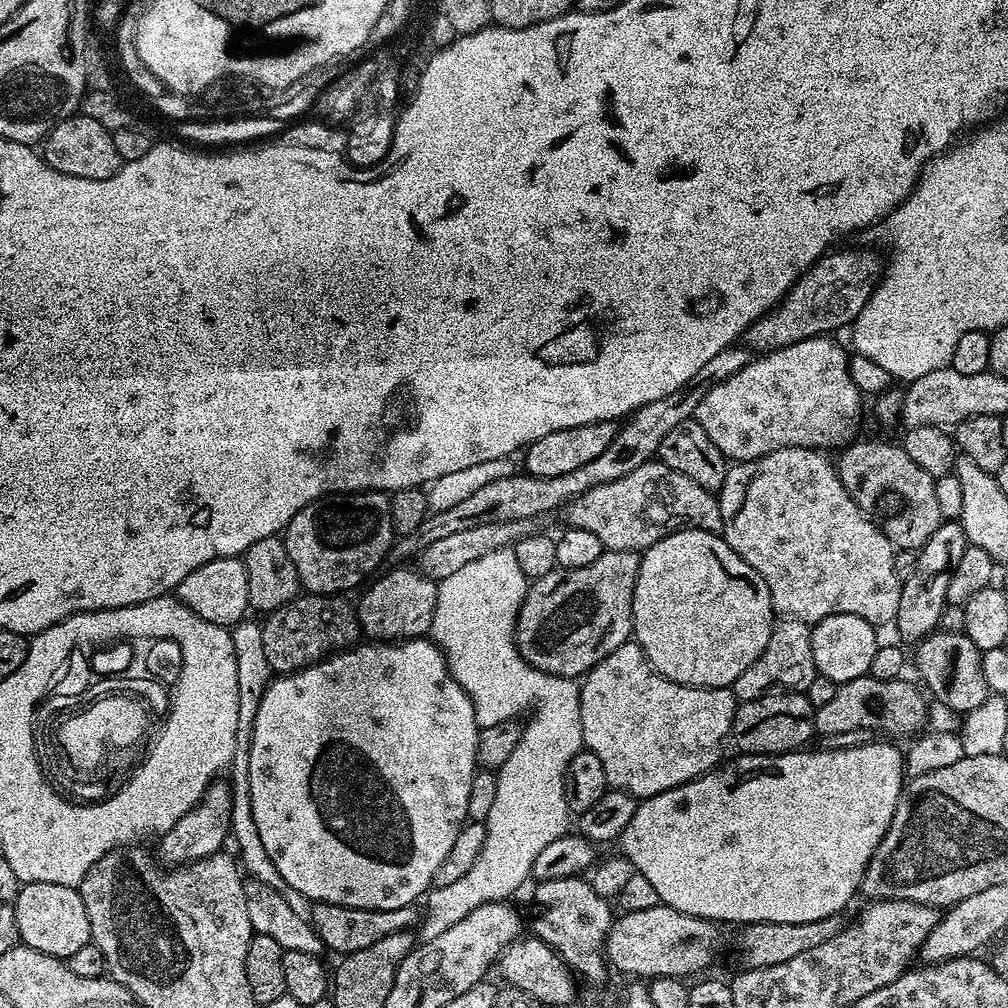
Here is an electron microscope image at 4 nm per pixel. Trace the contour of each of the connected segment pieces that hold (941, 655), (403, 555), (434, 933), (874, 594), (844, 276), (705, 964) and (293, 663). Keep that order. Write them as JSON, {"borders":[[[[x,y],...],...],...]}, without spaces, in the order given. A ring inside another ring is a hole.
{"borders":[[[[937,630],[919,641],[915,648],[916,668],[920,671],[925,684],[923,687],[930,693],[932,700],[942,702],[950,706],[950,710],[961,714],[978,710],[978,706],[988,700],[990,693],[980,665],[982,653],[963,632],[948,633]]],[[[733,346],[714,354],[714,358],[710,358],[710,362],[706,362],[706,366],[702,366],[702,370],[698,370],[698,374],[694,374],[694,378],[690,378],[690,382],[686,382],[686,386],[678,386],[678,390],[674,390],[674,394],[666,394],[666,398],[658,398],[658,402],[650,402],[627,417],[617,427],[610,446],[606,446],[606,450],[602,450],[602,454],[598,454],[598,458],[586,462],[586,466],[578,466],[578,470],[570,470],[570,474],[558,474],[558,478],[538,478],[527,474],[494,478],[490,482],[486,482],[486,486],[478,486],[474,490],[474,494],[462,498],[462,502],[458,502],[458,506],[429,513],[416,530],[411,531],[410,534],[399,536],[393,541],[384,556],[383,565],[388,568],[399,567],[411,561],[408,559],[412,556],[414,558],[421,555],[439,539],[446,538],[447,535],[458,534],[458,530],[466,530],[470,526],[497,524],[511,520],[535,521],[535,516],[544,516],[547,512],[554,511],[556,507],[559,509],[565,502],[586,494],[586,490],[590,490],[594,486],[614,482],[614,478],[624,478],[626,474],[630,474],[630,470],[638,470],[638,466],[648,463],[659,453],[662,438],[666,438],[668,431],[674,430],[674,426],[695,417],[698,402],[702,402],[702,398],[714,385],[738,374],[738,370],[746,367],[752,359],[754,359],[753,353],[744,346]]],[[[511,547],[499,548],[496,552],[482,554],[474,562],[466,562],[462,570],[450,574],[450,578],[439,581],[436,586],[436,605],[430,639],[444,655],[444,663],[448,672],[466,690],[472,699],[476,721],[481,728],[498,726],[498,722],[515,720],[523,717],[527,708],[536,708],[523,725],[518,746],[514,746],[514,754],[496,772],[498,778],[498,794],[494,797],[494,807],[490,809],[486,821],[488,833],[486,842],[482,842],[482,854],[478,854],[478,862],[458,882],[450,886],[432,888],[427,893],[428,918],[419,925],[421,941],[438,938],[445,930],[450,930],[454,922],[462,922],[470,910],[478,910],[480,906],[493,904],[499,900],[507,901],[524,883],[529,883],[534,861],[538,854],[550,842],[569,835],[568,819],[570,813],[566,806],[566,790],[564,775],[566,766],[570,766],[570,758],[584,748],[582,738],[582,718],[580,717],[580,684],[567,676],[551,676],[537,668],[532,668],[520,657],[516,649],[516,615],[528,593],[528,577],[522,574],[518,566],[518,558],[514,558]]],[[[779,448],[757,460],[733,463],[732,469],[729,467],[724,472],[724,481],[721,482],[718,489],[722,522],[724,523],[723,538],[746,563],[754,566],[754,570],[758,570],[758,574],[762,574],[762,578],[770,590],[773,609],[781,617],[800,620],[803,624],[811,626],[830,614],[858,614],[858,618],[866,618],[866,622],[871,624],[891,625],[896,618],[896,607],[902,583],[901,576],[896,573],[896,552],[886,538],[886,534],[882,534],[882,530],[876,525],[876,521],[858,507],[852,493],[846,490],[846,486],[842,486],[835,463],[831,459],[828,461],[824,456],[827,455],[815,448]]],[[[848,248],[845,252],[836,251],[829,251],[821,256],[811,268],[807,268],[792,283],[792,289],[780,299],[780,303],[748,327],[746,344],[753,353],[776,352],[780,348],[790,346],[794,342],[802,342],[806,338],[836,334],[839,328],[847,329],[852,321],[858,318],[862,306],[866,306],[866,302],[872,297],[873,290],[880,282],[882,260],[879,260],[874,253],[867,252],[864,248]]],[[[669,904],[650,906],[650,910],[625,912],[613,923],[604,943],[604,954],[615,971],[617,968],[632,976],[628,978],[695,977],[700,974],[695,972],[710,967],[716,956],[720,944],[720,932],[716,928],[719,927],[713,921],[674,910]]],[[[297,594],[286,606],[267,613],[263,617],[262,650],[266,653],[269,669],[276,674],[297,672],[306,668],[333,652],[342,652],[353,647],[361,639],[362,629],[356,616],[356,608],[344,594],[335,596],[317,596],[315,594]]]]}

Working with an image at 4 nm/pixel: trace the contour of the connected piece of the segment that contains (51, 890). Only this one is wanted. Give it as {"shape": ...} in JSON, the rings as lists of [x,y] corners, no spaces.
{"shape":[[[54,882],[24,884],[16,894],[14,918],[20,935],[19,943],[42,954],[57,956],[63,961],[67,961],[82,946],[92,943],[86,902],[82,902],[79,891],[70,886],[58,886]]]}

